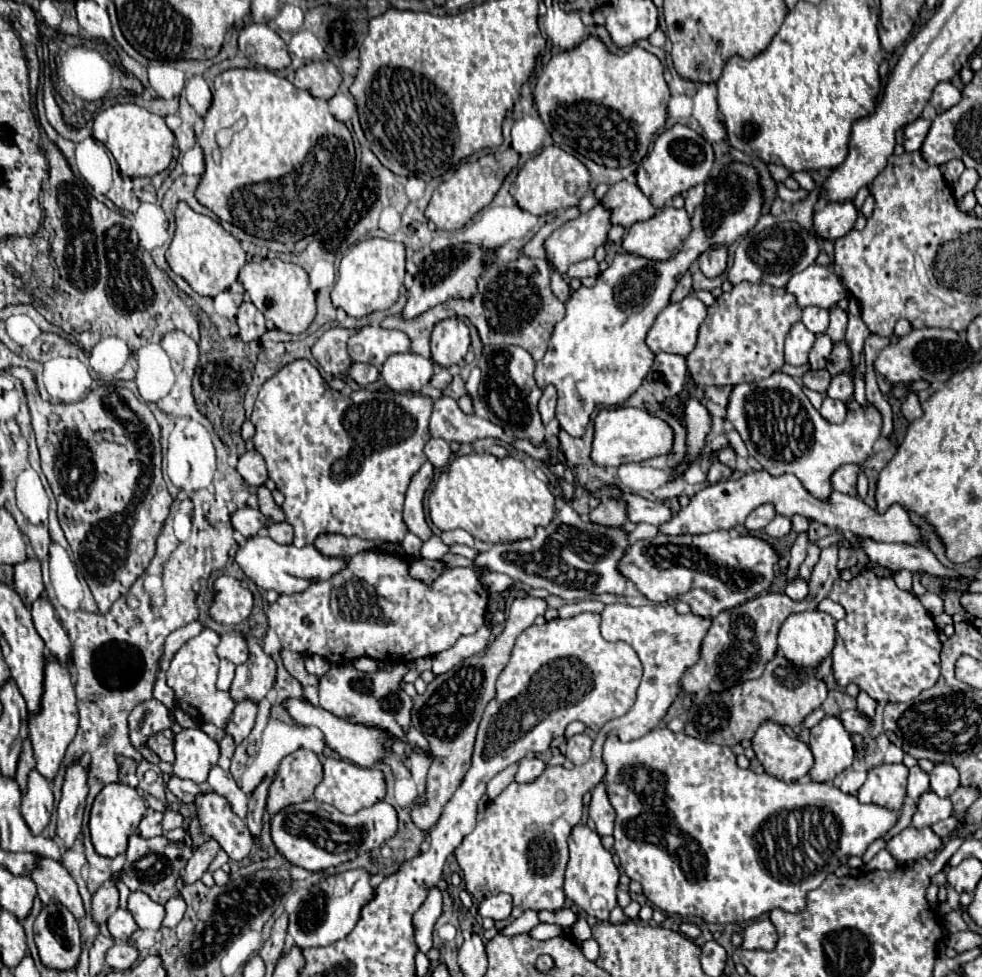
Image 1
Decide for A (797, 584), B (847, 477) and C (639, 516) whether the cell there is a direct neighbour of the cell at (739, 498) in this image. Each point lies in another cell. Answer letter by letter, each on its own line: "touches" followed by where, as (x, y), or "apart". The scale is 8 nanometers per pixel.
A: apart
B: touches (845, 493)
C: touches (668, 521)

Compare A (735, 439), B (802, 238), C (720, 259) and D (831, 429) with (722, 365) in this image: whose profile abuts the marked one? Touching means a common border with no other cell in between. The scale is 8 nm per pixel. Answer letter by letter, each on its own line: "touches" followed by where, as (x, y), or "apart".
A: apart
B: touches (760, 282)
C: apart
D: touches (759, 380)

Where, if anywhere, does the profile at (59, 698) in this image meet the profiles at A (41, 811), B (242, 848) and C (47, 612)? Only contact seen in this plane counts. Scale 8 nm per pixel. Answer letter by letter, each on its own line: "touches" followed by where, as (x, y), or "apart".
A: touches (43, 776)
B: apart
C: touches (58, 661)

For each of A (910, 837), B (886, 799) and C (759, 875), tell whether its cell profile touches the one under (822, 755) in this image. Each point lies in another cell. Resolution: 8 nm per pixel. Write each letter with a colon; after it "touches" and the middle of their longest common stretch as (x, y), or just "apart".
A: apart
B: apart
C: touches (819, 781)

